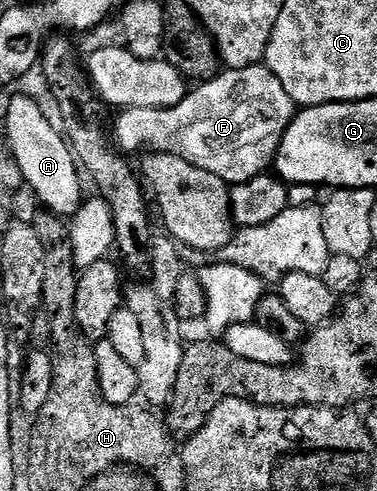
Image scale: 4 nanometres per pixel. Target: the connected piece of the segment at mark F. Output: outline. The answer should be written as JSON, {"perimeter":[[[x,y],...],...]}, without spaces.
{"perimeter":[[[266,65],[236,71],[223,69],[217,78],[188,90],[187,96],[172,107],[165,109],[128,107],[120,110],[116,114],[119,116],[115,119],[115,131],[113,127],[113,142],[116,148],[124,153],[150,149],[152,152],[179,155],[185,161],[197,165],[197,169],[209,169],[209,173],[217,173],[217,177],[221,177],[228,185],[236,185],[264,174],[274,164],[281,141],[296,114],[297,104],[293,101],[293,97],[285,93],[285,85],[277,81],[275,74]]]}

